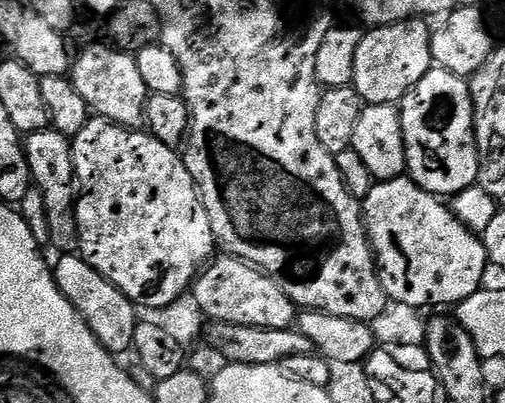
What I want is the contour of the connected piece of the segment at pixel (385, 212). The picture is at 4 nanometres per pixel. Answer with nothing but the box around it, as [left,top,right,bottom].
[362,176,489,308]

